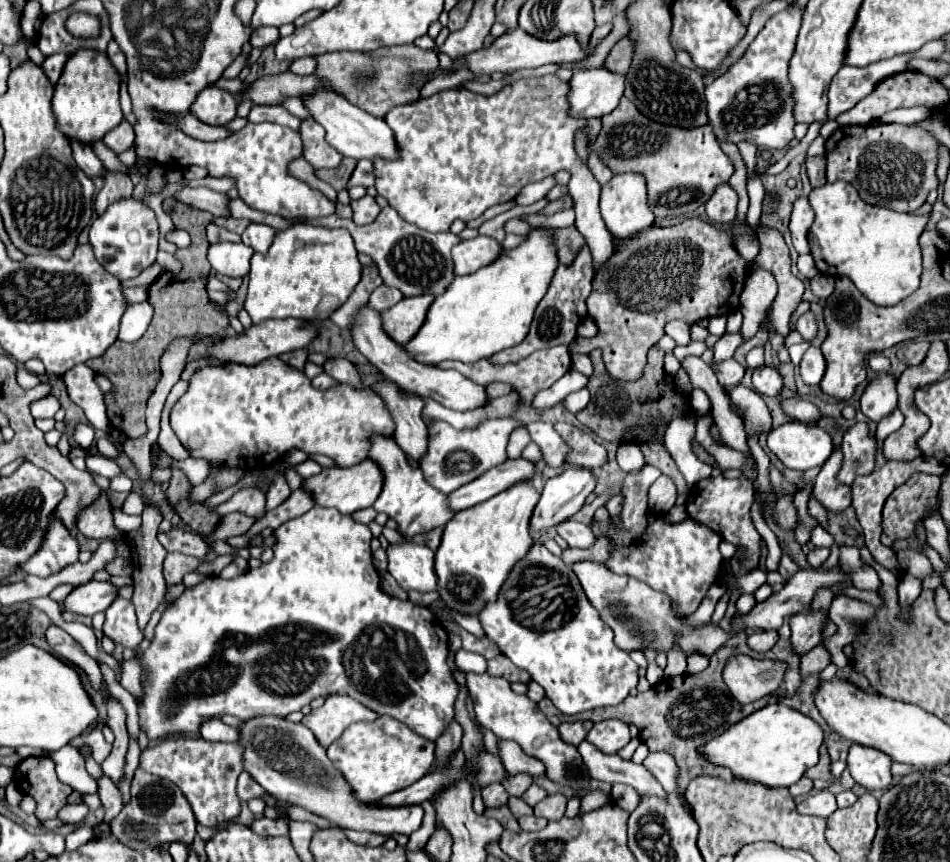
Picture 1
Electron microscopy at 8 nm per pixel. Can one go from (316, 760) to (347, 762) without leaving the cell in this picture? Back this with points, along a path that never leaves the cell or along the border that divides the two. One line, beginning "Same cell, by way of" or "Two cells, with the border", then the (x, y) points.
Two cells, with the border (327, 749), (327, 755), (333, 760), (336, 768), (340, 769), (344, 778), (347, 778), (347, 781), (352, 785), (353, 793), (362, 802), (375, 803)

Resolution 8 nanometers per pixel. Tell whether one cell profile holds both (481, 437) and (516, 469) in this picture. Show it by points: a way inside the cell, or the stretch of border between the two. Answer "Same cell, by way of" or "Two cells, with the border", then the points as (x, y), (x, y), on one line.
Two cells, with the border (447, 495), (453, 494), (462, 486), (476, 481), (476, 478), (483, 477), (485, 473), (488, 473), (488, 470), (507, 462), (508, 459)

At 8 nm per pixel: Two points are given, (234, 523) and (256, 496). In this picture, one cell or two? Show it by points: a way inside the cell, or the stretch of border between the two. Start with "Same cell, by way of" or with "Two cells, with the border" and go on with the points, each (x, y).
Two cells, with the border (222, 518), (224, 516), (227, 516), (228, 514), (231, 514), (232, 512), (238, 511), (247, 515), (253, 515), (258, 520)

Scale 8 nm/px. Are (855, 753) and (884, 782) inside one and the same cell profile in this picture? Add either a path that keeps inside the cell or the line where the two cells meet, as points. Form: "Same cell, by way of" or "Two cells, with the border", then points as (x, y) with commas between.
Same cell, by way of (885, 775)

